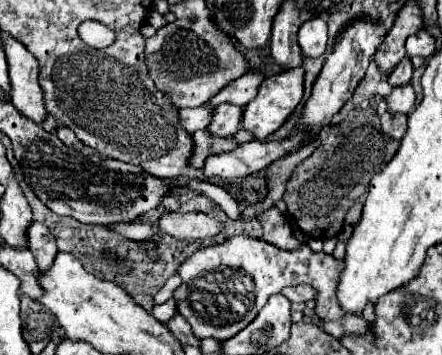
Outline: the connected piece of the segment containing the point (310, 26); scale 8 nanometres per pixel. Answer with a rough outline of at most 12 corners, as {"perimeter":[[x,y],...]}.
{"perimeter":[[321,18],[301,24],[299,46],[305,58],[327,48],[327,24]]}

